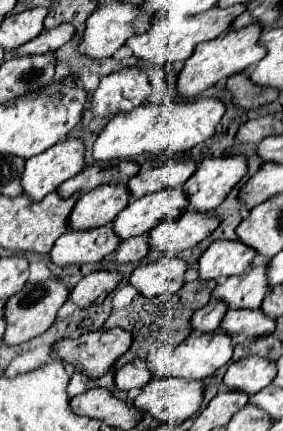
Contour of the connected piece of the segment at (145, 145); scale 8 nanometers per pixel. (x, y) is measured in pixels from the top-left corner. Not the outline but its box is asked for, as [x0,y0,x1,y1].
[93,98,225,162]

